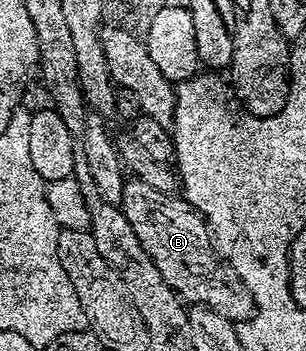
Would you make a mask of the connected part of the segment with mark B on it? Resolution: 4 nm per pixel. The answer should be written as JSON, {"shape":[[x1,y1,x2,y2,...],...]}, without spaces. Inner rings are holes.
{"shape":[[128,179,124,182,122,208,130,227,134,227,134,235,138,235,138,243,142,243,146,255,150,255,150,259,154,259,154,267,158,267,158,271,162,271,162,279,166,279,166,283,179,295,181,301,192,307,218,311,218,315,222,315,233,323,243,323,251,318,254,306,250,291,246,291,243,281,220,256,207,221,193,210,183,196,172,191,158,190,155,184,150,182]]}

